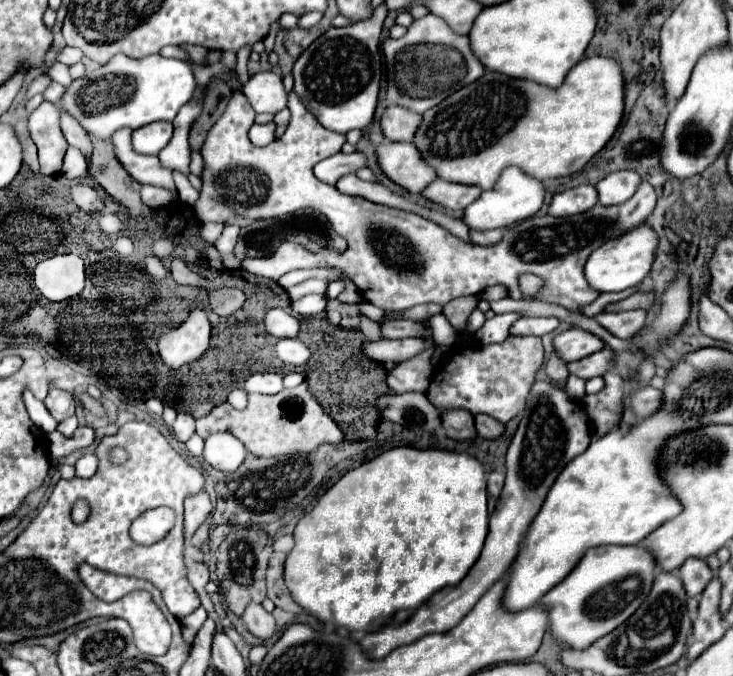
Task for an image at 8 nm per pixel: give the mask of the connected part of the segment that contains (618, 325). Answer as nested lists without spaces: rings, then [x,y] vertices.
[[[632,309],[632,311],[618,311],[618,313],[600,313],[596,321],[606,327],[612,335],[620,339],[632,339],[642,325],[646,325],[646,311],[644,309]]]

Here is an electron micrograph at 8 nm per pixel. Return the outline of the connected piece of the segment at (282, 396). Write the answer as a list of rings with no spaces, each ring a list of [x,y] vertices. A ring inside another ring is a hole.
[[[302,381],[294,389],[284,391],[266,391],[263,393],[263,386],[244,384],[244,390],[250,395],[248,407],[238,411],[230,407],[227,402],[214,407],[210,415],[196,419],[196,433],[202,438],[217,431],[230,431],[238,437],[246,449],[258,457],[276,457],[276,455],[288,455],[288,453],[310,453],[320,443],[340,443],[344,439],[338,425],[324,413],[324,409],[318,405],[314,395],[308,389],[308,381]],[[258,393],[258,394],[257,394]],[[276,394],[276,395],[273,395]]]

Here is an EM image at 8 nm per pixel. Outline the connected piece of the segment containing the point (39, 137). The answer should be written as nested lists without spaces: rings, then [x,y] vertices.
[[[42,101],[42,105],[28,119],[28,131],[38,147],[40,173],[44,175],[60,173],[68,143],[60,129],[58,107],[50,101]]]

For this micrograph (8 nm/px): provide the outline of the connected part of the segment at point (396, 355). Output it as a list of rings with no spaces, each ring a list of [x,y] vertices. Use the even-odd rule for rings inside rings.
[[[378,339],[366,341],[366,345],[362,345],[362,353],[378,363],[400,363],[424,351],[426,347],[428,345],[420,339]]]

